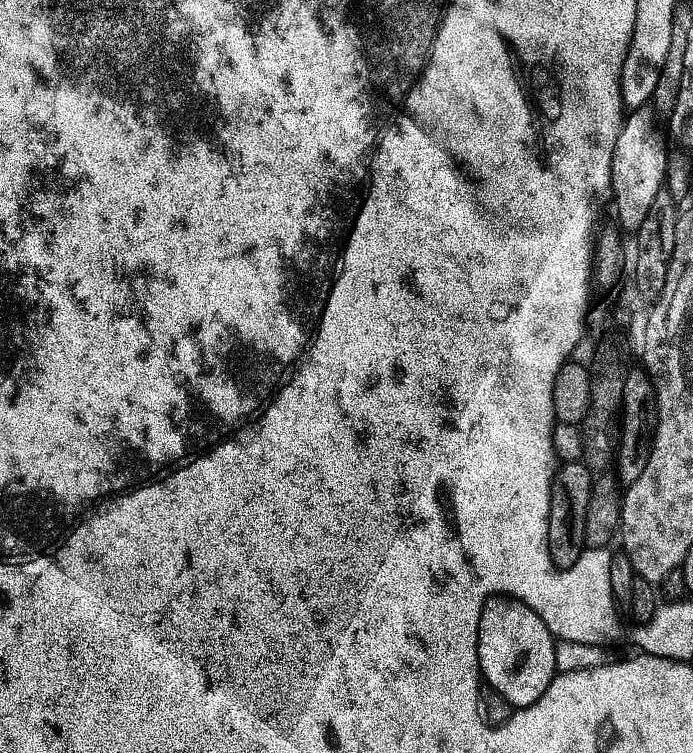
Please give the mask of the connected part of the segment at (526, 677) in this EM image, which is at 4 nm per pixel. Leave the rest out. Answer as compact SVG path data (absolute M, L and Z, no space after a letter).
M493 598L485 604L476 629L479 675L485 685L488 683L509 704L509 709L534 706L557 675L555 643L552 633L533 608L527 608L515 598Z

